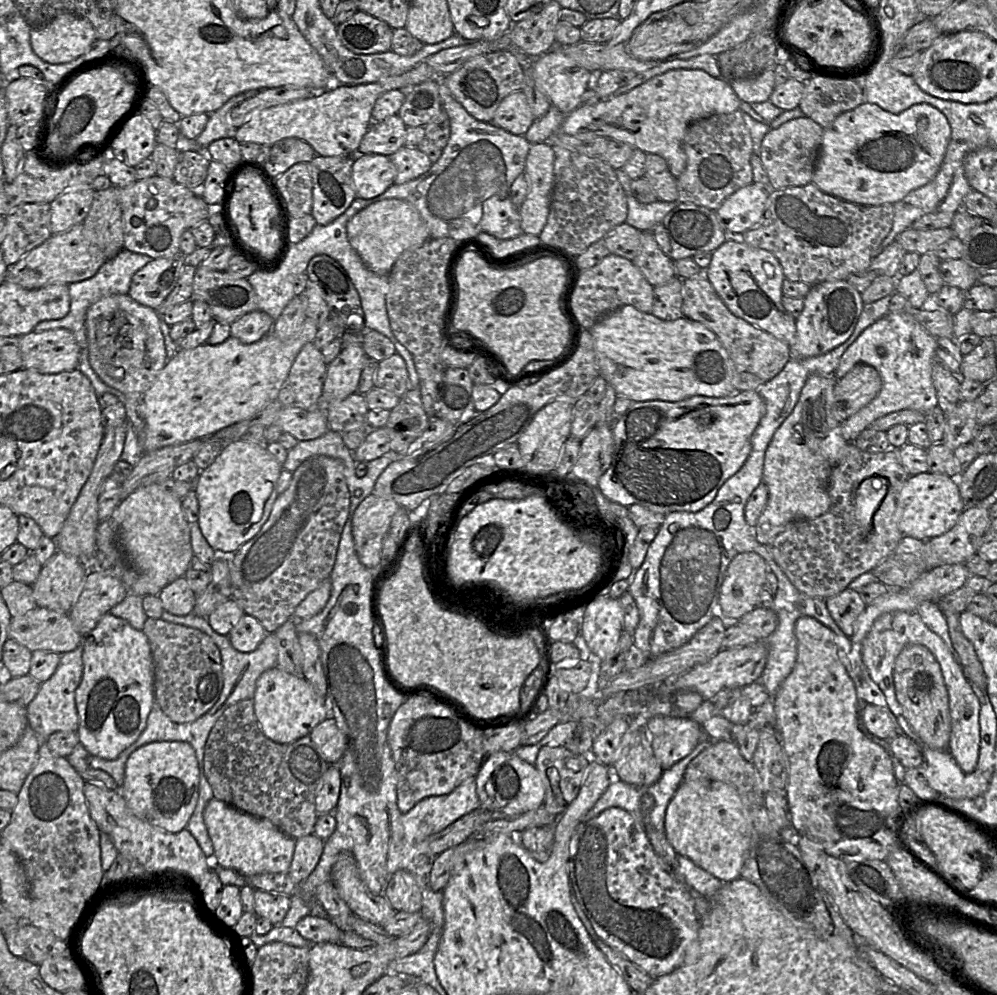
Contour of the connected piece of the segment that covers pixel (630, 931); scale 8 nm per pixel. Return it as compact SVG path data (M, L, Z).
M612 807L602 811L599 815L591 819L581 821L574 828L569 839L567 865L572 893L591 922L596 934L615 952L621 954L654 978L671 973L683 963L686 950L697 938L700 928L700 918L694 907L692 891L679 881L674 873L662 863L644 829L633 815L621 808Z

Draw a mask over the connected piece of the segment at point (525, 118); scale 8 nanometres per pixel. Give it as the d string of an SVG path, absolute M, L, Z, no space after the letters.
M520 90L501 101L490 123L512 134L524 136L534 120L526 95Z

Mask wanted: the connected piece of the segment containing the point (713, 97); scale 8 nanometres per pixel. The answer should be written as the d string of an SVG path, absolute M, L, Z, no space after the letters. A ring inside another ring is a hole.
M774 68L755 77L734 80L714 78L700 69L671 70L625 94L601 99L595 105L581 104L564 116L560 131L580 139L602 136L627 143L646 154L657 154L666 160L669 170L678 178L687 163L683 139L691 123L712 115L738 111L741 101L768 101L775 87Z

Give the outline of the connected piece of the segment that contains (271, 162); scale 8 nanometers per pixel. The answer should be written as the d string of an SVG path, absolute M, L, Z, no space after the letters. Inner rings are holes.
M286 138L270 147L269 155L263 164L271 175L278 177L294 164L309 163L316 155L307 142L297 138Z

